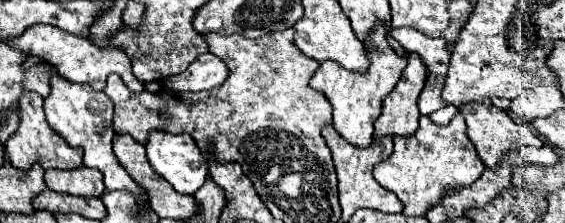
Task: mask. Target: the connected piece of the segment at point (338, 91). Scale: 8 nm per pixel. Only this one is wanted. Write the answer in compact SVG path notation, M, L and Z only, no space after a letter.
M378 23L370 35L366 37L366 55L368 55L368 69L364 73L356 73L350 69L344 69L342 65L334 61L324 61L316 69L316 73L310 79L312 89L326 95L334 109L334 127L344 139L348 139L354 145L368 147L372 141L372 125L376 117L380 115L380 101L394 89L396 81L400 79L400 73L404 71L408 59L404 55L396 55L396 51L388 43L388 27Z

